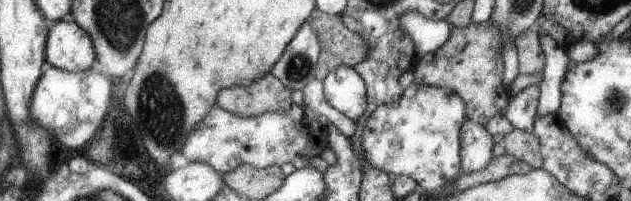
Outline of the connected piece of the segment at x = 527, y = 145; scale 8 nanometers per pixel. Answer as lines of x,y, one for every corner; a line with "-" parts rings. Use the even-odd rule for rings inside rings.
513,129
503,139
505,150
511,156
526,161
533,169
541,169
545,162
542,157
541,141
534,133

